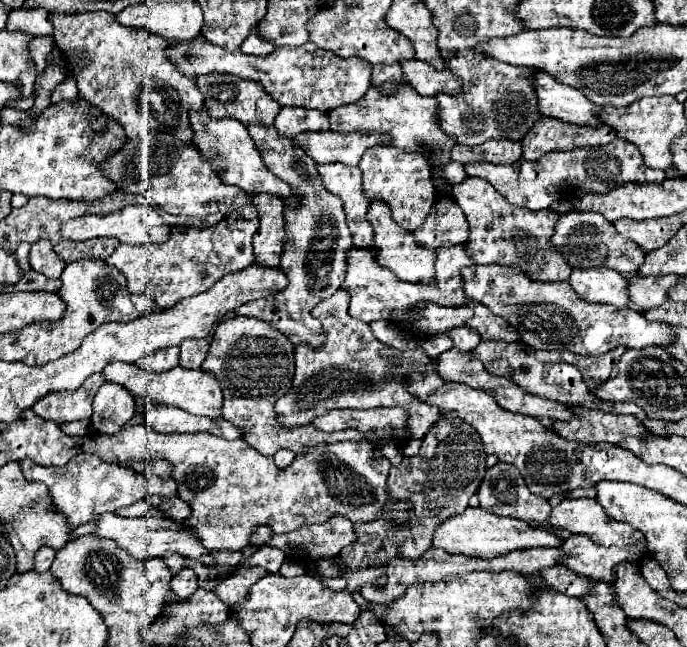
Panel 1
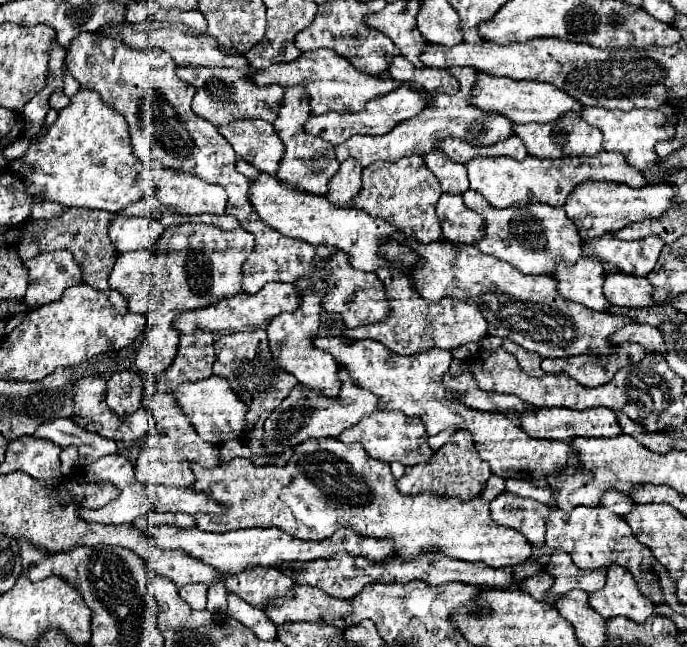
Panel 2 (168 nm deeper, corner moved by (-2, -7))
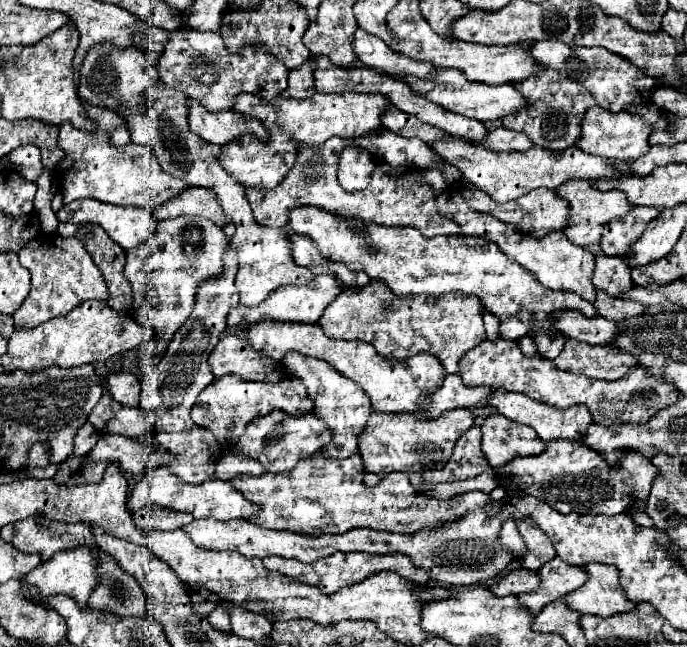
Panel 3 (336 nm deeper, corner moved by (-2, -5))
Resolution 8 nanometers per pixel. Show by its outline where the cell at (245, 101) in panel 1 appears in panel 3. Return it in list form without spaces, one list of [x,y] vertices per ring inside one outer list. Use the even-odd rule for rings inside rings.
[[[196,29],[172,31],[166,53],[162,53],[158,63],[160,79],[168,87],[182,91],[186,97],[200,101],[210,111],[232,109],[238,93],[250,93],[262,99],[280,95],[280,91],[286,87],[290,71],[274,55],[270,55],[262,45],[246,45],[240,53],[230,53],[224,41],[214,47],[214,39],[222,39],[222,35]]]

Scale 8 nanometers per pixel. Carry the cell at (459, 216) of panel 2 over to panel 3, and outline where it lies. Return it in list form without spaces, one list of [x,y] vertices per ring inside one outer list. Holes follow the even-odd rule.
[[[446,189],[436,199],[436,205],[438,205],[438,213],[450,221],[456,221],[462,227],[464,235],[484,237],[488,241],[494,241],[502,249],[502,253],[506,253],[510,259],[514,259],[524,269],[528,269],[542,287],[552,289],[552,291],[572,291],[572,293],[578,293],[582,299],[594,303],[596,289],[590,281],[590,273],[594,271],[594,255],[582,247],[574,245],[572,241],[568,241],[564,233],[550,233],[542,239],[530,237],[530,235],[522,233],[522,229],[516,225],[506,225],[488,213],[474,211],[464,201],[464,197],[452,189]]]

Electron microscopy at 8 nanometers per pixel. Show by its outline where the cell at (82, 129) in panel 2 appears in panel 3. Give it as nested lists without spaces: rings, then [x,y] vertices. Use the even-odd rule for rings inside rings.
[[[88,105],[84,107],[90,113],[90,119],[98,123],[98,129],[94,129],[92,133],[82,133],[72,125],[62,125],[58,137],[62,149],[66,151],[66,157],[58,165],[58,173],[62,173],[62,185],[58,187],[64,195],[64,203],[88,197],[102,203],[146,207],[156,211],[160,205],[178,197],[190,187],[186,181],[164,173],[150,147],[144,145],[126,145],[126,149],[110,147],[108,143],[110,129],[114,129],[114,125],[122,125],[124,119],[118,117],[116,113],[110,113],[108,109],[90,109]]]

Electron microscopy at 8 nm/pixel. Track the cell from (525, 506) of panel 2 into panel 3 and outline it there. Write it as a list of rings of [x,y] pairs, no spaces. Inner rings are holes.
[[[522,525],[522,539],[526,543],[524,555],[518,559],[520,567],[530,571],[540,571],[542,565],[556,557],[556,549],[552,541],[534,525]]]

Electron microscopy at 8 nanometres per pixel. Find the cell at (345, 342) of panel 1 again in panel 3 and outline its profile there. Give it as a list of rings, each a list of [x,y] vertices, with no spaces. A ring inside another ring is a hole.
[[[274,411],[246,427],[234,445],[234,453],[260,461],[270,473],[284,473],[292,471],[298,461],[310,457],[320,445],[326,445],[326,441],[330,441],[330,433],[326,433],[322,419],[314,413],[310,413],[310,417],[286,417],[286,413]]]

